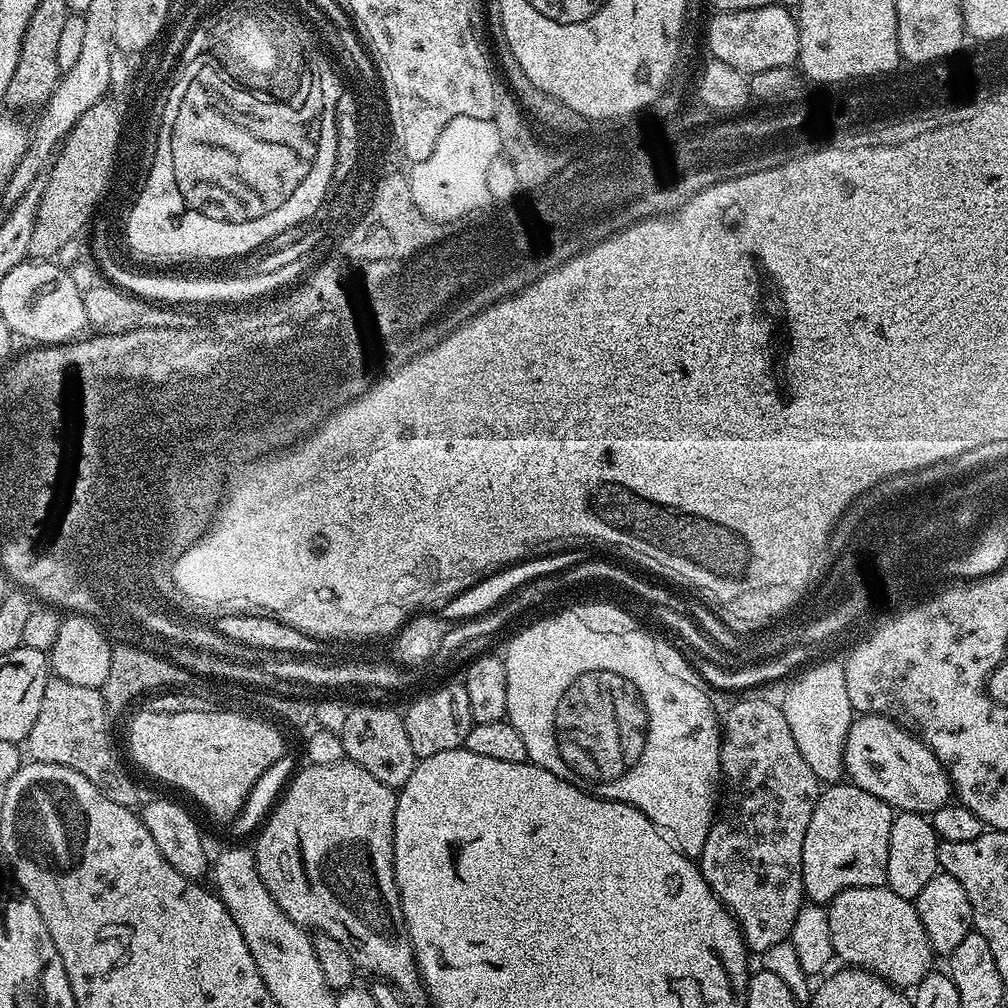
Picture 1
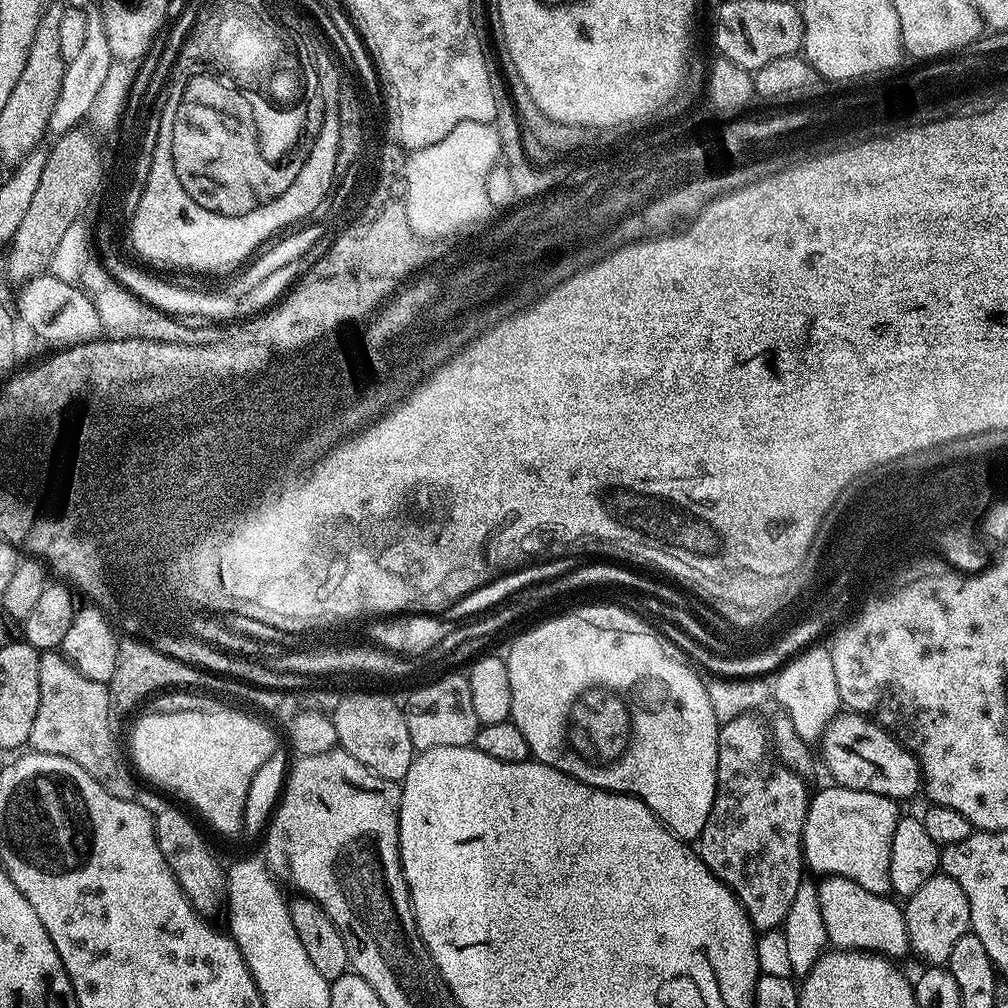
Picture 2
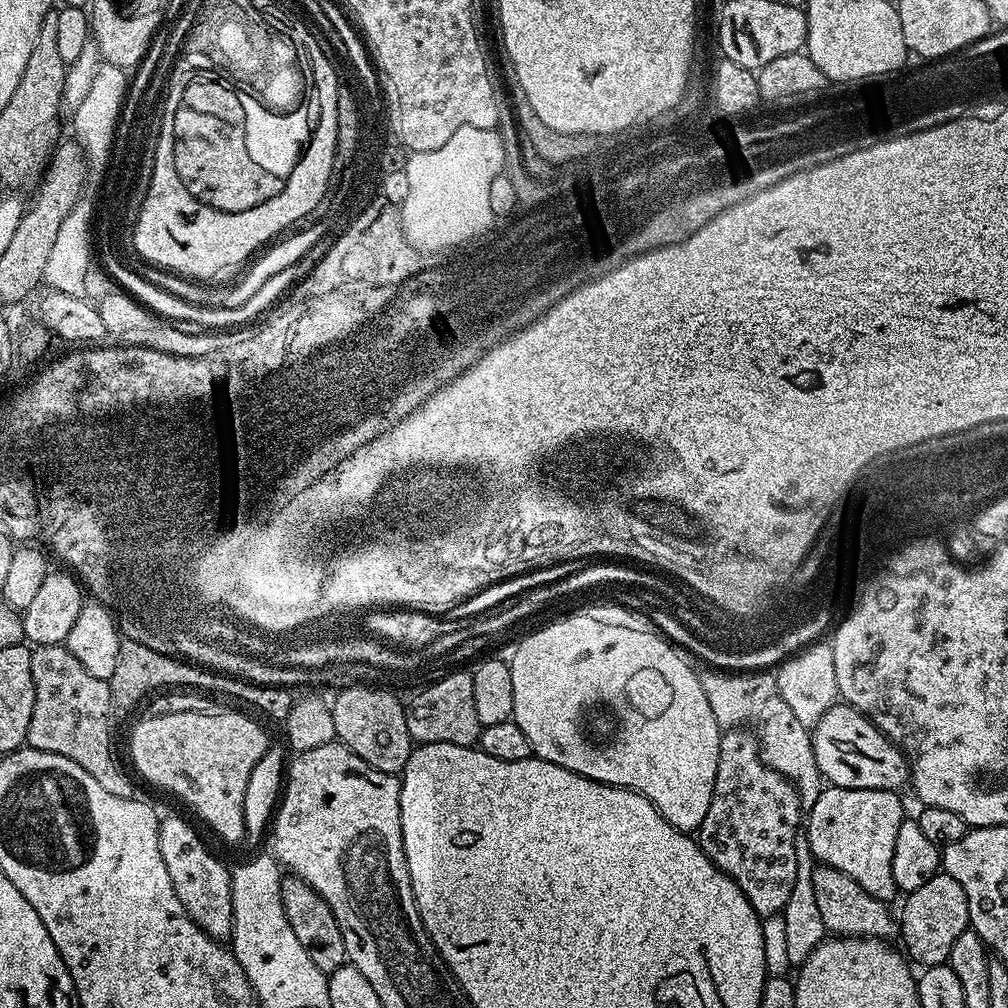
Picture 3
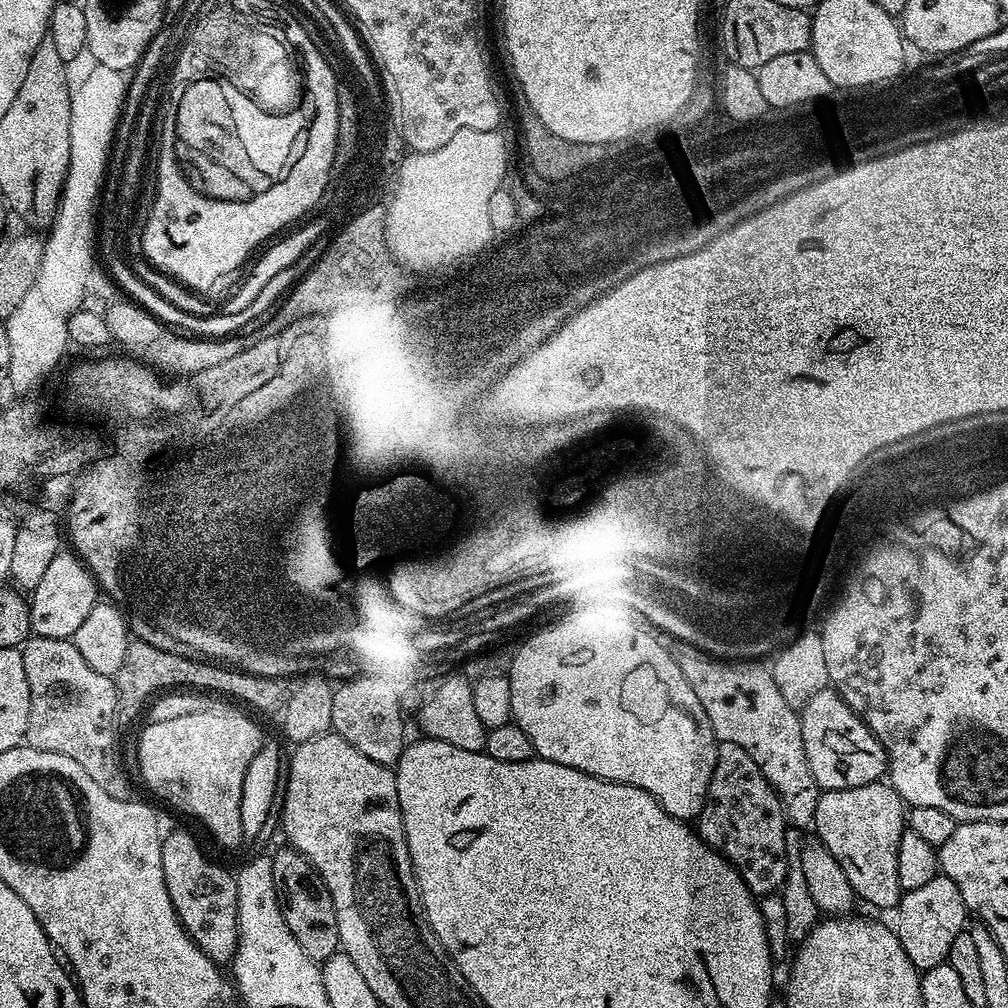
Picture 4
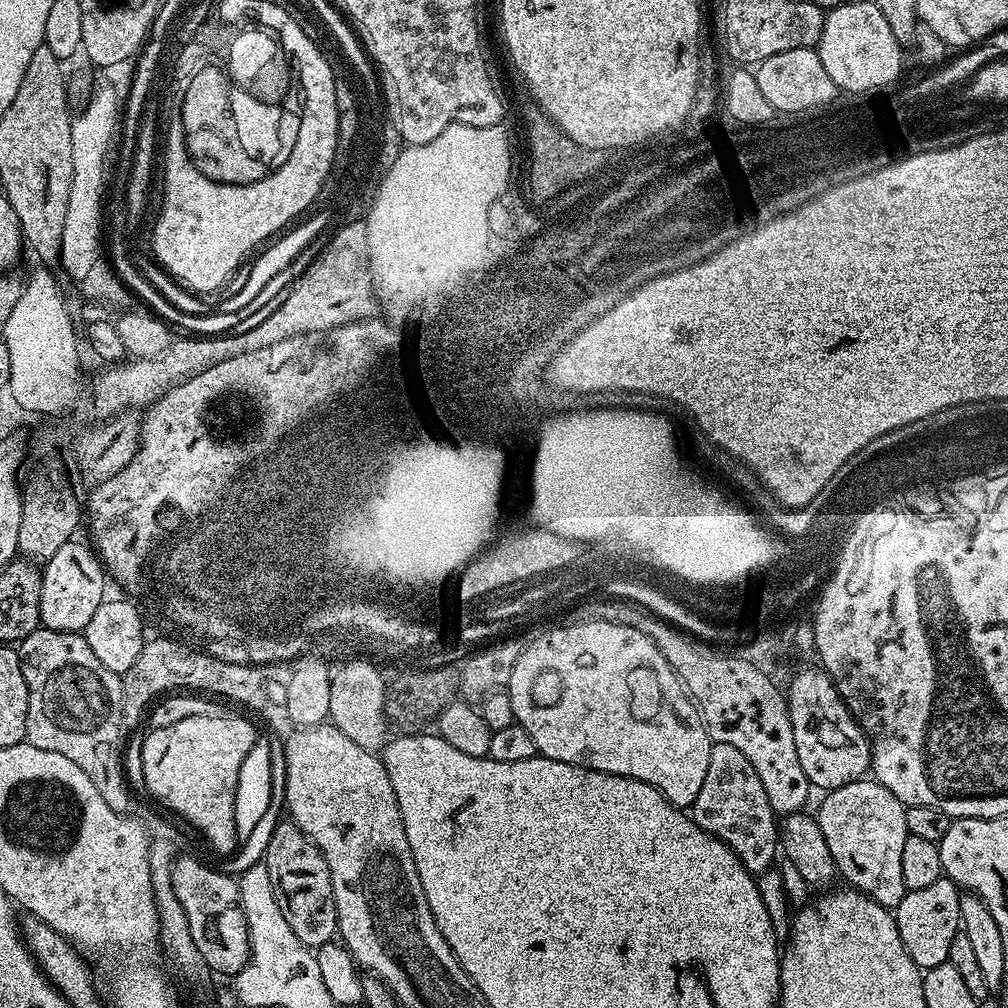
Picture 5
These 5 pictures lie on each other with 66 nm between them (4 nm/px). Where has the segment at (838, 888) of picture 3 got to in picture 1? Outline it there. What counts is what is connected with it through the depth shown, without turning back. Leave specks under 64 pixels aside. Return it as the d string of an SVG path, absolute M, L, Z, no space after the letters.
M890 887L882 888L847 888L838 893L827 905L830 926L830 940L833 943L835 959L854 968L863 968L881 976L887 984L901 990L915 989L922 978L933 971L934 953L932 943L922 926L922 918L918 918L916 905L911 900L894 894Z

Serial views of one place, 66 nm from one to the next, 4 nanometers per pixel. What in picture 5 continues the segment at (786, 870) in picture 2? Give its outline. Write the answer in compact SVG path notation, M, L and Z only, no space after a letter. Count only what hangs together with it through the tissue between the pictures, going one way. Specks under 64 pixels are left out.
M713 744L710 767L706 770L702 790L698 790L698 798L694 798L690 815L702 830L730 846L748 872L766 872L777 863L778 814L770 806L770 798L766 798L758 770L750 766L742 750L734 750L734 746L725 744Z

